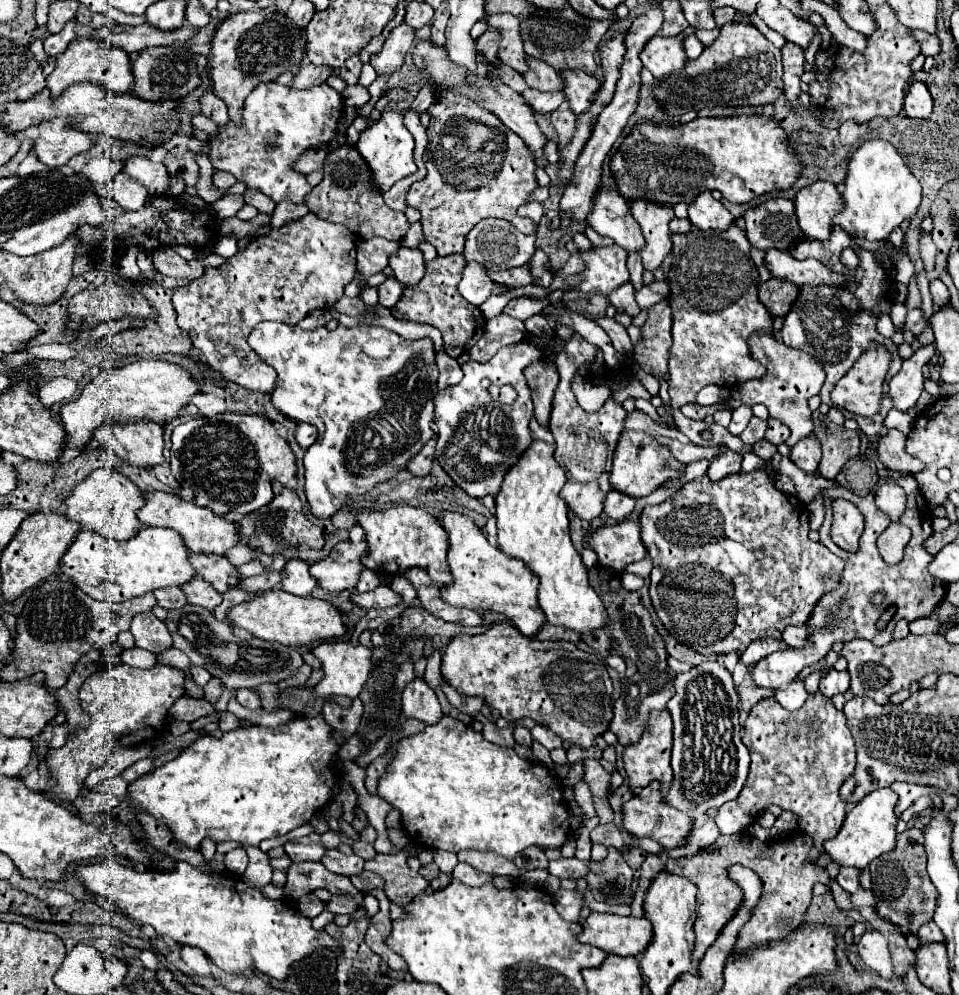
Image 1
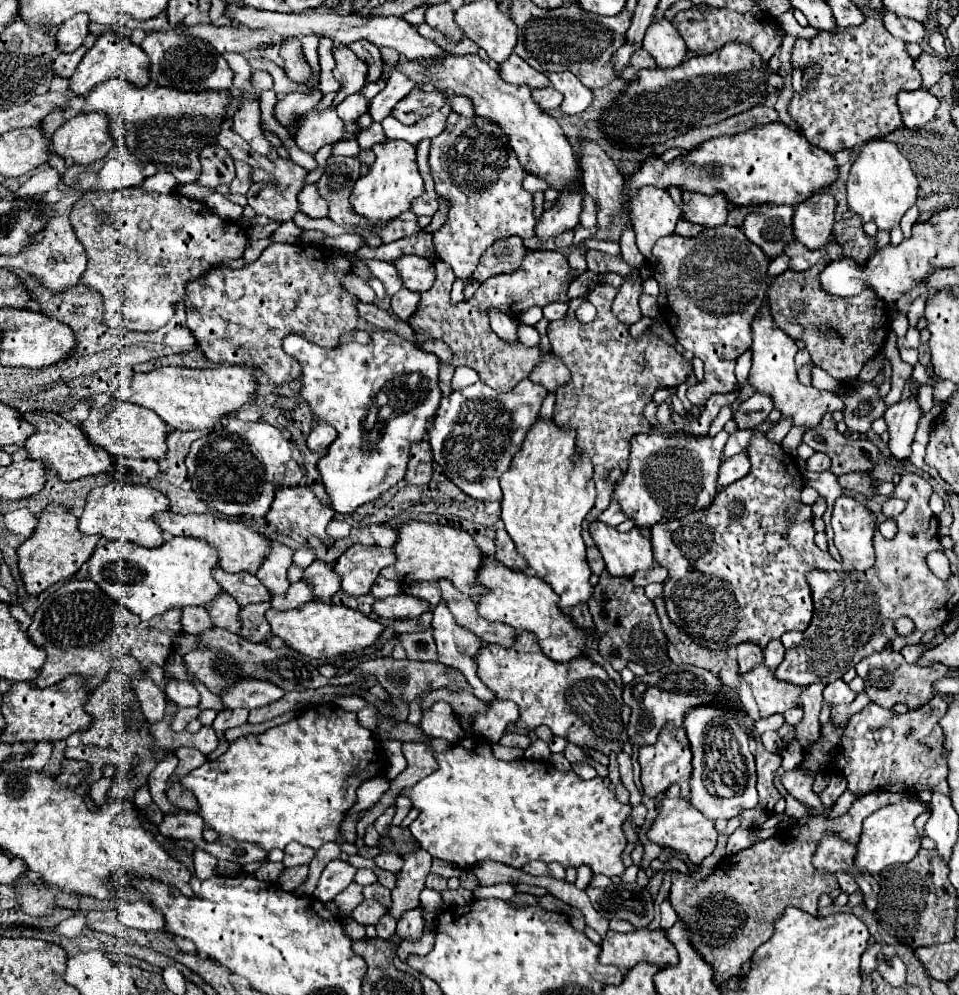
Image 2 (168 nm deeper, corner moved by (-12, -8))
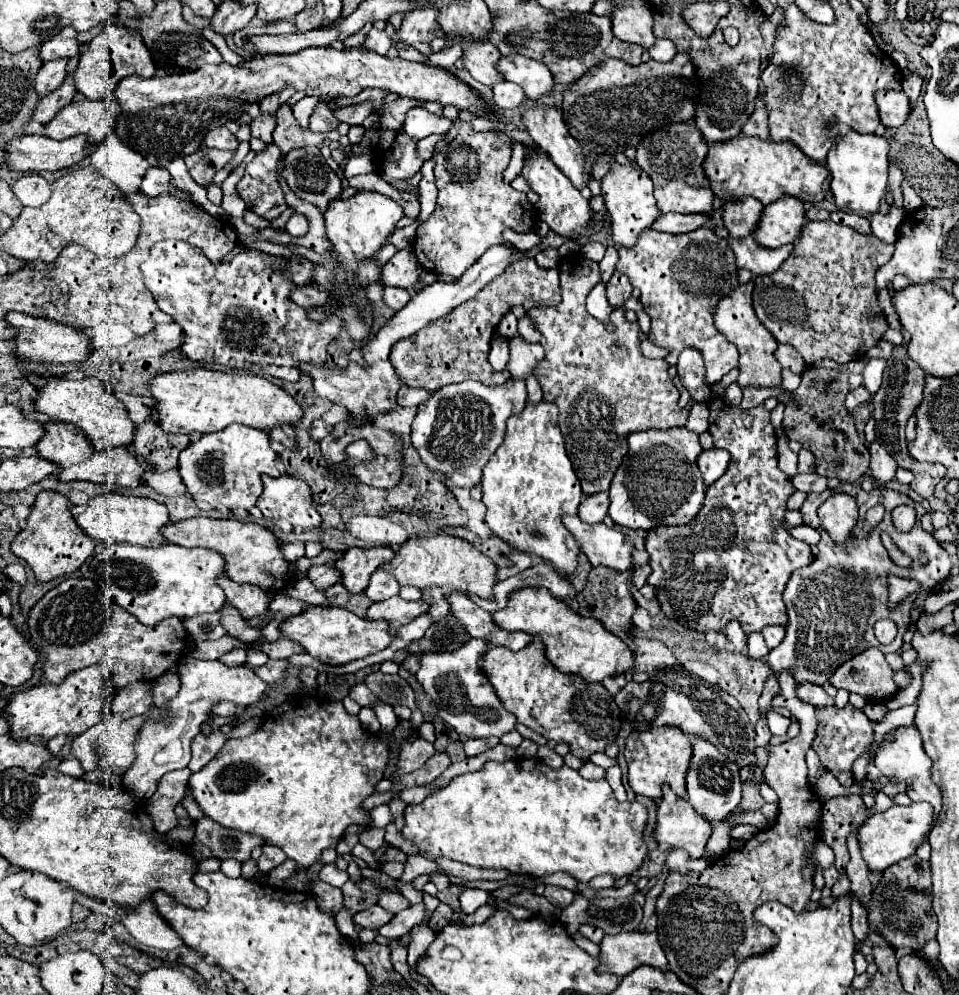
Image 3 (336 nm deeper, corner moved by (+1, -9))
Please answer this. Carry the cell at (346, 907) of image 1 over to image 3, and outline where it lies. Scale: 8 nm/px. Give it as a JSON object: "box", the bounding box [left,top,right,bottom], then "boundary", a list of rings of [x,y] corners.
{"box":[355,904,393,930],"boundary":[[[379,904],[355,914],[355,924],[361,928],[371,928],[371,930],[379,930],[383,924],[387,924],[393,918],[393,914],[389,914],[387,910],[383,910]]]}

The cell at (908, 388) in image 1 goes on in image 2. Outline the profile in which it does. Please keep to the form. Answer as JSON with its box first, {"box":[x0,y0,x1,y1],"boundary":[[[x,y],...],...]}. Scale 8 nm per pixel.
{"box":[884,397,922,459],"boundary":[[[908,397],[906,401],[898,401],[886,409],[884,419],[890,431],[890,453],[896,459],[908,459],[920,417],[922,409],[916,397]]]}

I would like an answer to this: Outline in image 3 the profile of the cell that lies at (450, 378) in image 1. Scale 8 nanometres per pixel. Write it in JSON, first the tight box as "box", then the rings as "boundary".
{"box":[293,286,327,308],"boundary":[[[299,286],[297,290],[293,290],[293,302],[301,304],[303,308],[311,308],[311,306],[319,306],[327,300],[327,292],[319,286]]]}

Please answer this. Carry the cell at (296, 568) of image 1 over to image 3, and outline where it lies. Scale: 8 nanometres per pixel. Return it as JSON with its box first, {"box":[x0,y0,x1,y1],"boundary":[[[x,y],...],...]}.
{"box":[309,564,341,590],"boundary":[[[323,564],[323,566],[313,566],[309,570],[309,580],[317,590],[327,590],[329,586],[337,584],[341,580],[341,572],[335,566]]]}

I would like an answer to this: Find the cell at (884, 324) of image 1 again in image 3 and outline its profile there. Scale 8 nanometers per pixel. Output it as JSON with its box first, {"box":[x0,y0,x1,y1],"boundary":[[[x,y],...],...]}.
{"box":[888,162,905,210],"boundary":[[[890,162],[888,189],[893,195],[894,205],[898,208],[901,208],[902,210],[905,210],[905,208],[903,208],[903,194],[900,188],[904,176],[901,173],[901,170],[898,168],[898,166],[893,164],[895,163]]]}

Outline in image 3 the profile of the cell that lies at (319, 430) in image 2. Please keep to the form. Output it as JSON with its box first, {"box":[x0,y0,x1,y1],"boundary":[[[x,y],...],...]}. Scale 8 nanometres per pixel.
{"box":[309,420,333,440],"boundary":[[[315,420],[315,422],[311,424],[311,428],[309,428],[311,438],[315,438],[315,440],[323,440],[325,436],[329,436],[329,432],[331,432],[331,430],[333,430],[333,426],[325,424],[323,420]]]}

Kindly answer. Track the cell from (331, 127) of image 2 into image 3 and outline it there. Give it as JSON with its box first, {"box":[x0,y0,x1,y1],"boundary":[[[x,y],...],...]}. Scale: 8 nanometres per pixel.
{"box":[295,96,319,128],"boundary":[[[307,96],[307,98],[301,98],[301,100],[295,104],[295,118],[297,118],[297,122],[299,122],[303,128],[309,126],[309,116],[313,114],[317,102],[319,102],[317,98]]]}

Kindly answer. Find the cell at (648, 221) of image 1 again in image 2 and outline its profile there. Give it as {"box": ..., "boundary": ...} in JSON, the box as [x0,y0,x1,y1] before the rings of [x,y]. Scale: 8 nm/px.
{"box":[630,187,680,261],"boundary":[[[642,187],[636,197],[630,197],[630,217],[634,221],[638,249],[648,261],[654,261],[652,247],[660,237],[674,235],[680,207],[672,201],[668,191]]]}

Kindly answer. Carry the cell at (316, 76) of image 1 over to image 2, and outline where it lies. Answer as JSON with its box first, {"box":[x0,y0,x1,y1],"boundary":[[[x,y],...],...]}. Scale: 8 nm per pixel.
{"box":[274,89,324,125],"boundary":[[[312,89],[312,91],[302,91],[302,93],[288,93],[282,101],[276,103],[274,107],[274,115],[278,117],[278,121],[282,125],[290,125],[292,119],[296,119],[298,115],[314,109],[320,101],[322,101],[324,93],[320,93],[318,89]]]}

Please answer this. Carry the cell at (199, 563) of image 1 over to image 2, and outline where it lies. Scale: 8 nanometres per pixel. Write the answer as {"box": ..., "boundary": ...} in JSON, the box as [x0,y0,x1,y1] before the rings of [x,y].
{"box":[212,567,272,605],"boundary":[[[216,567],[212,575],[218,581],[218,585],[238,601],[238,605],[270,601],[272,597],[268,589],[252,573],[226,573],[220,567]]]}

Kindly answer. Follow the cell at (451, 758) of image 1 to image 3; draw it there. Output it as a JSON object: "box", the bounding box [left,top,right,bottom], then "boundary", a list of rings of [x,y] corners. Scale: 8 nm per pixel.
{"box":[403,758,647,882],"boundary":[[[517,758],[515,760],[505,760],[505,762],[487,762],[479,772],[469,772],[469,774],[461,774],[457,778],[451,780],[449,786],[445,786],[443,790],[435,792],[433,796],[425,798],[421,804],[417,806],[407,806],[405,810],[405,828],[403,828],[403,836],[409,838],[411,842],[415,842],[421,850],[421,854],[429,860],[435,860],[439,856],[469,864],[469,866],[479,866],[479,868],[503,868],[509,870],[513,874],[529,874],[533,878],[541,878],[553,872],[567,872],[571,874],[575,880],[579,882],[589,882],[593,876],[597,874],[611,874],[613,878],[621,878],[621,876],[631,876],[635,874],[641,866],[643,860],[647,856],[647,844],[643,840],[643,830],[647,824],[647,808],[639,802],[619,802],[613,796],[613,790],[609,788],[609,784],[605,780],[585,780],[579,776],[577,770],[569,768],[569,766],[561,766],[559,770],[549,768],[543,760],[539,758]]]}

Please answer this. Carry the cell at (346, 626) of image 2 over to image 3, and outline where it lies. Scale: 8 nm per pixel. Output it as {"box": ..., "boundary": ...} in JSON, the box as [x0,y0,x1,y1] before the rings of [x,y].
{"box":[281,606,393,666],"boundary":[[[309,606],[299,616],[285,620],[281,624],[281,634],[299,642],[307,654],[331,666],[371,656],[379,650],[385,650],[393,640],[389,634],[389,624],[385,620],[365,620],[337,606]]]}

